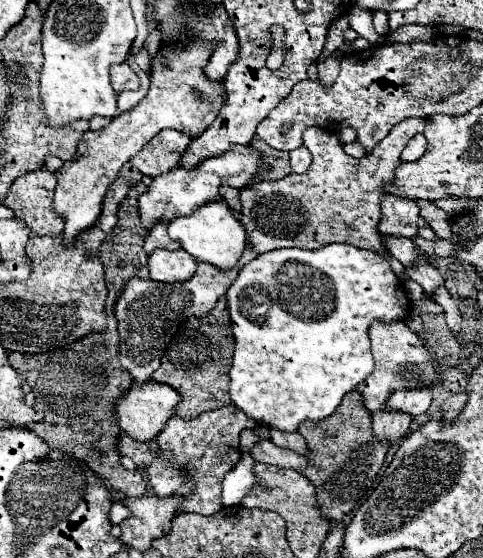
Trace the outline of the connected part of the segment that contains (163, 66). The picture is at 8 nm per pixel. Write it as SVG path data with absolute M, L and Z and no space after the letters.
M192 40L190 44L162 44L150 62L150 90L140 104L112 118L112 122L98 132L84 132L76 156L58 172L58 184L52 200L54 212L64 218L64 244L74 244L82 232L96 226L102 212L104 194L118 176L118 170L156 134L172 128L196 138L212 124L224 106L224 82L208 80L208 76L204 76L204 68L214 48L216 42L208 40Z

